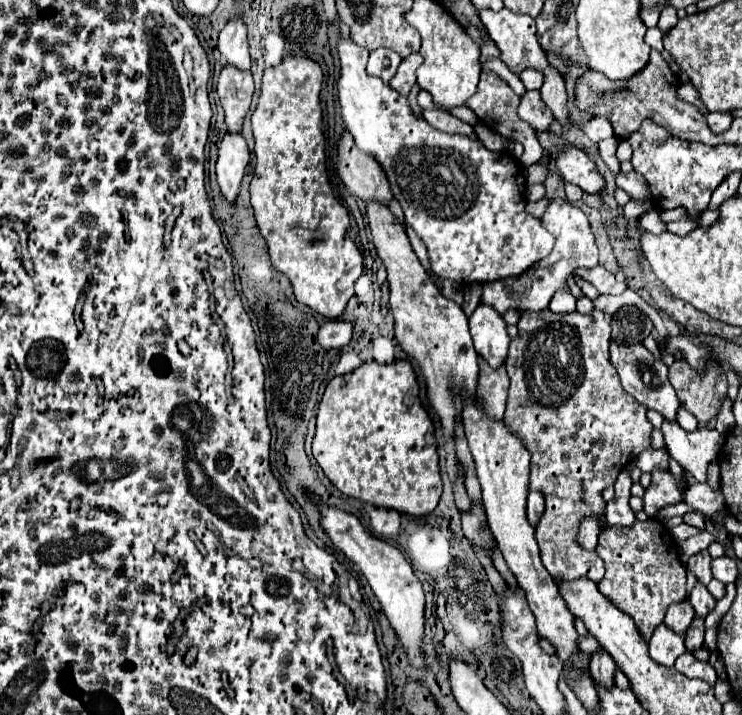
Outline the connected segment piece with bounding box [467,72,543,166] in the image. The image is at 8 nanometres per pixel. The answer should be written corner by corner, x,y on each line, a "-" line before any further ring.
483,72
481,74
481,82
479,82
479,90
477,94
467,102
469,108
475,110
475,114
479,116
481,122
485,122
491,130
499,132
503,138
511,140
511,142
521,142
525,148
525,156
521,156
521,162
525,166
535,164
541,156
543,156
543,148
537,140
537,134
531,130
529,124
525,124
519,116
517,116
517,104
519,104
519,96
509,88
507,82
503,82
499,76
495,76
493,72

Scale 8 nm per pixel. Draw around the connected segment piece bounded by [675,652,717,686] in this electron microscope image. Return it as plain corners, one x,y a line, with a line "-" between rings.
689,652
681,654
681,658
675,660
675,668
677,668
681,674
685,674
687,678
701,678
701,680
709,682
711,686
715,686
715,682
717,682
717,674
715,674
713,666
711,666
709,662
697,660
697,658
695,658
693,654
689,654

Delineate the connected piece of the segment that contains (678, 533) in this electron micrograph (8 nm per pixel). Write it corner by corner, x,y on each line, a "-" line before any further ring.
679,524
679,526
675,526
675,528
671,528
671,536
679,542
679,540
685,540
685,538
689,538
689,536
695,536
695,534
701,534
703,530
699,530
699,528
695,528
695,526
689,526
689,524

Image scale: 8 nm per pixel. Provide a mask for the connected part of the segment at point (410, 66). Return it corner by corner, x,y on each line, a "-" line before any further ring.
411,54
407,58
403,58
397,74
393,76
393,82
389,84
393,90
397,90
403,96
409,96
411,88
415,86
415,70
423,64
421,54

